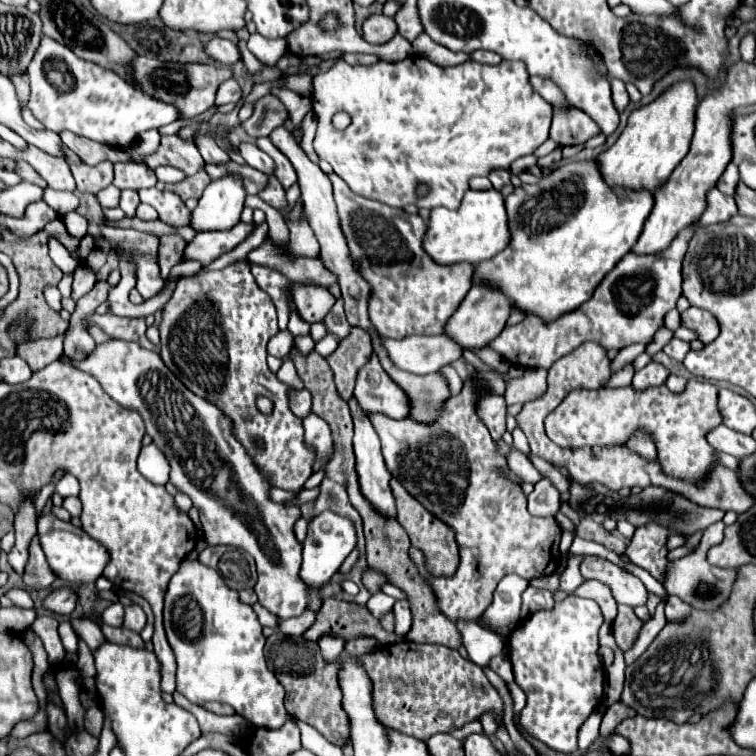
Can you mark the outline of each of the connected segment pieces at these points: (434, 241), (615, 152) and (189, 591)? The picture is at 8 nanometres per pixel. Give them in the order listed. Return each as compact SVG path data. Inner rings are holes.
M469 189L459 209L455 211L443 207L433 209L423 245L425 251L433 257L433 261L445 265L461 263L461 261L477 265L481 261L493 259L509 245L509 225L507 225L503 195L497 189L487 189L487 191Z
M685 79L671 85L649 105L631 111L627 127L623 129L615 145L597 157L605 181L611 187L619 185L627 189L649 189L649 191L655 191L659 185L663 185L667 175L679 165L679 161L689 151L697 103L699 101L695 83Z
M185 559L181 563L181 569L169 581L163 615L167 641L177 657L177 691L183 693L191 703L227 703L235 707L235 711L243 715L247 721L251 721L255 727L265 729L277 729L283 723L293 721L293 715L289 715L283 707L285 689L267 669L263 655L265 637L261 633L261 623L257 621L255 611L251 609L251 605L239 601L237 591L229 589L215 569L199 563L199 559Z

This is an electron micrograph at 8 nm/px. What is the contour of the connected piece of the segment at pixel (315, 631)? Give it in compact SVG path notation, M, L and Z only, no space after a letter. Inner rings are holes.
M325 599L321 611L317 613L315 623L303 633L303 639L305 639L305 641L319 641L319 637L323 637L323 635L339 637L339 635L335 635L335 631L333 631L333 627L335 627L337 623L343 623L343 627L347 627L347 637L355 637L357 633L369 633L371 637L377 637L383 645L389 645L389 637L391 637L391 635L381 627L381 623L379 623L377 619L373 619L373 615L369 613L369 609L365 609L365 607L357 605L357 603L347 603L347 601L337 601L337 599Z

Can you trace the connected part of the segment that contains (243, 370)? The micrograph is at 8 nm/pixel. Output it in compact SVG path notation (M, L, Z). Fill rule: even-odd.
M241 259L221 271L209 271L203 275L179 279L171 301L161 313L161 359L179 377L179 381L185 383L189 391L195 395L205 393L203 397L213 397L213 403L221 409L221 413L231 419L233 435L273 487L299 491L311 475L313 453L303 445L301 419L295 417L289 409L291 387L281 383L277 375L267 367L267 341L277 333L277 329L277 311L271 297L255 283L255 277L251 275L251 263L247 259ZM259 395L271 399L271 413L261 413L257 409L255 401Z

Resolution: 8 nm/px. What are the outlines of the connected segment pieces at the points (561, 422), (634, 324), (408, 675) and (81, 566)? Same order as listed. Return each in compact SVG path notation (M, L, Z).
M691 379L683 393L671 393L665 385L637 391L635 387L603 387L597 391L575 389L561 405L545 419L549 439L561 447L613 447L627 443L635 429L645 427L659 451L659 461L665 473L685 481L701 481L715 461L713 447L705 441L705 433L721 423L717 409L717 387L709 381Z
M711 189L707 193L707 209L703 215L697 219L697 223L685 227L667 249L653 255L627 253L617 267L605 275L587 303L551 323L543 323L537 315L527 315L521 323L505 327L499 337L491 341L491 347L511 363L525 369L549 369L557 359L569 355L585 341L601 341L605 349L623 349L633 343L649 343L663 327L665 313L677 305L681 295L681 263L687 253L687 243L693 239L699 227L723 223L733 215L737 215L735 199L719 193L719 189Z
M401 641L389 647L379 647L377 651L365 657L363 665L373 681L375 715L389 729L397 729L417 739L429 739L435 733L447 733L453 729L461 729L471 721L479 721L479 717L487 711L493 711L497 715L497 727L503 727L503 699L487 681L483 669L461 657L461 653L455 649L449 649L445 645L417 645Z
M41 515L37 519L39 523L39 543L43 547L43 553L47 557L49 567L55 571L55 575L71 585L81 583L93 583L103 573L107 565L109 553L105 553L105 547L97 545L95 539L91 539L83 529L77 529L71 523L65 523L57 519L55 515Z

